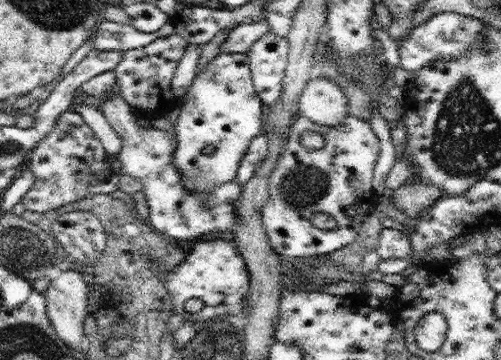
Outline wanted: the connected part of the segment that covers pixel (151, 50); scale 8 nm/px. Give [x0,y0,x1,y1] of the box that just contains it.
[114,34,188,119]

